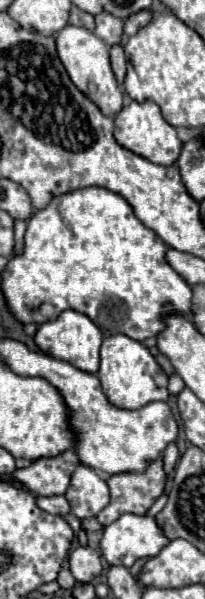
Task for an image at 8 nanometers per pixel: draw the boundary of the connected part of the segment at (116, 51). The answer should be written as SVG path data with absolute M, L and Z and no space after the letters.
M114 44L110 48L110 60L112 60L112 70L116 74L118 84L122 84L122 80L126 76L126 54L124 54L122 44Z

